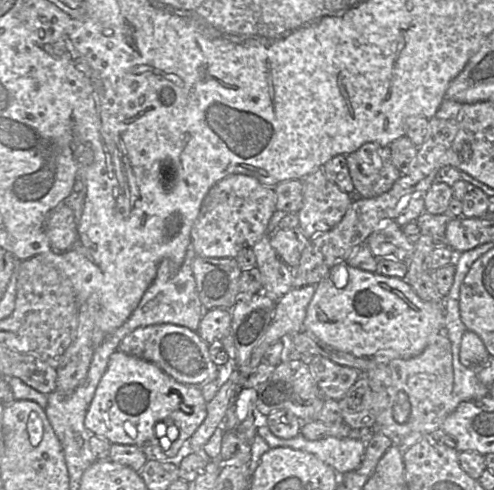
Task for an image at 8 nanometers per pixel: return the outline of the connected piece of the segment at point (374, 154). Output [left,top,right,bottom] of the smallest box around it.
[346,142,401,197]

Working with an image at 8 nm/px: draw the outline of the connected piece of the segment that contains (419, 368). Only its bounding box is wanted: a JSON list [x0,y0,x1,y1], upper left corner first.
[361,327,453,451]

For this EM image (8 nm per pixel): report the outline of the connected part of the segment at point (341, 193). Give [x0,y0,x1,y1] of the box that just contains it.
[297,168,354,239]

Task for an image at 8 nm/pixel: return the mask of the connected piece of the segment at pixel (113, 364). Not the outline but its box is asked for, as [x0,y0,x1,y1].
[84,351,207,462]

